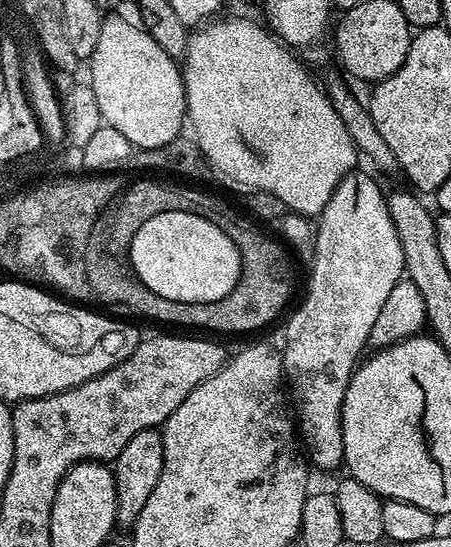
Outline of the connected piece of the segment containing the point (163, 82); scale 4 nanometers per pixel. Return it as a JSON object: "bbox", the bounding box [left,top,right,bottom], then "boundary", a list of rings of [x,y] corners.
{"bbox":[90,18,188,149],"boundary":[[[105,18],[102,33],[98,33],[98,45],[94,45],[90,66],[90,86],[94,89],[94,97],[98,97],[101,120],[107,126],[119,129],[133,148],[154,149],[166,145],[181,134],[180,126],[185,126],[188,110],[181,64],[168,55],[162,45],[158,45],[158,41],[154,41],[154,37],[143,26],[135,27],[128,19]]]}

